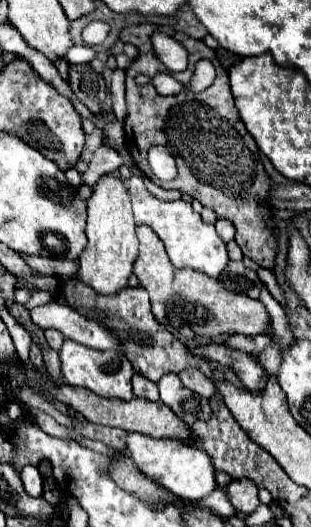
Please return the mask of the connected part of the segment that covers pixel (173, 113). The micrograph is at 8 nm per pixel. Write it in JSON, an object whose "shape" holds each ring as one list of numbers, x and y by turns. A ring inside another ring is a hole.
{"shape":[[131,25,125,27,119,35,123,43,133,43,139,49,139,55,131,61,127,67,127,117,125,117,125,145,129,153,133,155,135,165,153,179,163,189,177,189,183,195,191,195,197,199,203,207,213,209,217,217,229,219,235,229,235,241,241,247,243,255,259,263,261,267,271,269,275,259,275,239,269,225,271,213,267,213,267,189,271,189,271,181,263,169,261,163,261,151,245,125,241,123,241,117,237,113,237,107,233,103,233,95,229,89,229,73,221,67,217,55,213,49,207,49,207,45,199,39,193,39,185,33,177,33,169,27,157,27,157,25],[155,29,161,29,169,37,177,39,181,45,185,45,189,53,189,65,181,73,169,71,153,53,151,47,151,33],[199,59,209,59,217,69,215,83,201,91,193,93,189,89,195,63],[143,73,149,79,157,73,169,73,173,75,181,85,183,91,179,95,163,97,155,91,153,83,145,87,135,87,135,75],[151,145,165,145,169,153,175,157,177,163,177,177,173,181,161,181,153,175,149,163,147,163,147,151]]}

